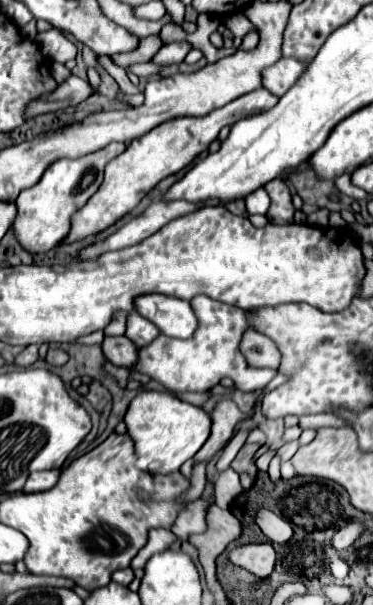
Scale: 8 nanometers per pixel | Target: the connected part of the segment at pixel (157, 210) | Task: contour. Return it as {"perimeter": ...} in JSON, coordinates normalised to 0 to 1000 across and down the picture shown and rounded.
{"perimeter":[[[416,332],[373,359],[351,362],[287,398],[223,412],[217,428],[260,428],[282,415],[314,415],[346,405],[367,405],[383,395],[421,385],[453,365],[491,359],[501,352],[517,352],[517,349],[528,349],[528,339],[507,339],[507,332]]]}

